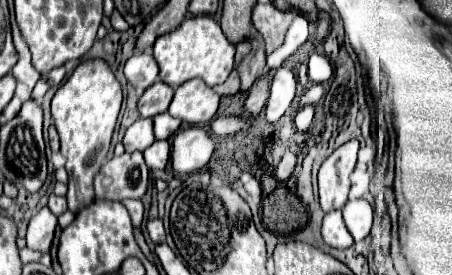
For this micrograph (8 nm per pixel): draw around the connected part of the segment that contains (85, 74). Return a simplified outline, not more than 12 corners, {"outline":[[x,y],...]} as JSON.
{"outline":[[80,64],[52,98],[74,214],[94,202],[122,86]]}

